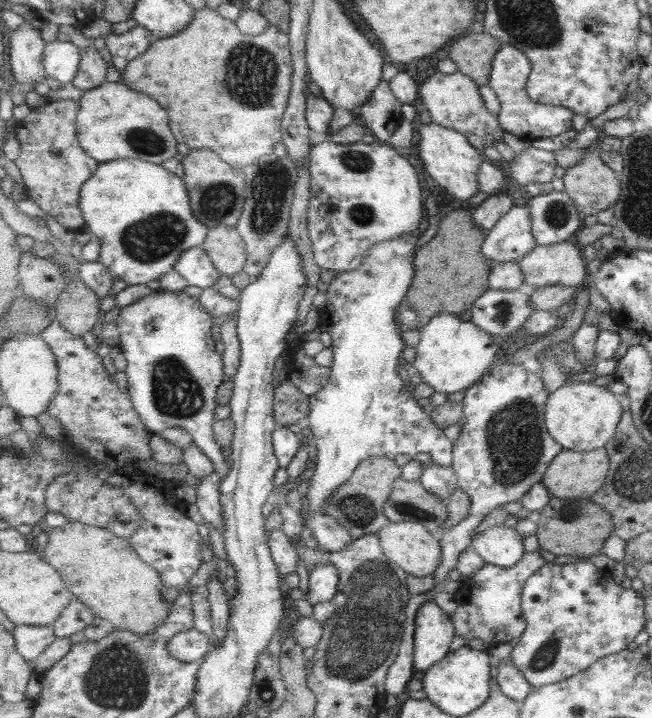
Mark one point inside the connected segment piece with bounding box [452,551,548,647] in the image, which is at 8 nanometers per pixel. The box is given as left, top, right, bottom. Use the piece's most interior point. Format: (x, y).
(489, 609)

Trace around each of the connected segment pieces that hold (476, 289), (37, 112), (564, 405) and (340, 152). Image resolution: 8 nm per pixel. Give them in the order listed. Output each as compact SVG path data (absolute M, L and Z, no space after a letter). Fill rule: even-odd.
M455 210L441 218L435 236L417 251L416 276L398 309L402 329L421 330L439 313L459 315L471 310L489 288L493 265L482 252L485 240L486 232L476 226L473 210Z
M58 99L46 105L31 108L31 112L18 121L15 132L20 143L20 154L14 163L23 178L27 197L68 230L87 228L80 207L82 188L100 162L87 154L78 138L79 101Z
M588 382L565 383L559 390L550 393L546 410L546 425L551 436L561 444L562 448L576 451L590 451L601 449L615 438L619 423L622 421L623 406L619 402L620 396L614 394L604 386L597 386Z
M329 139L317 140L312 146L311 154L311 191L313 198L311 198L311 205L308 209L308 232L311 243L313 244L313 253L315 263L323 269L329 269L336 273L356 270L363 262L366 261L369 250L379 242L387 242L401 238L403 234L414 234L419 228L419 222L423 220L423 190L421 190L421 180L419 180L419 172L417 168L407 160L405 155L397 151L390 144L385 142L375 141L373 143L357 142L353 144L339 144Z

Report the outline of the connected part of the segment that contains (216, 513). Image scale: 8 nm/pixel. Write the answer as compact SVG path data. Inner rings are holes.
M216 472L207 479L199 479L201 484L196 489L196 503L202 517L212 524L219 532L227 530L227 521L220 501L222 479Z

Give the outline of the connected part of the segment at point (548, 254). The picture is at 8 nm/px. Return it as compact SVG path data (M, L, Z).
M573 240L552 246L537 246L520 261L526 282L536 287L567 285L581 287L589 275L582 247Z

